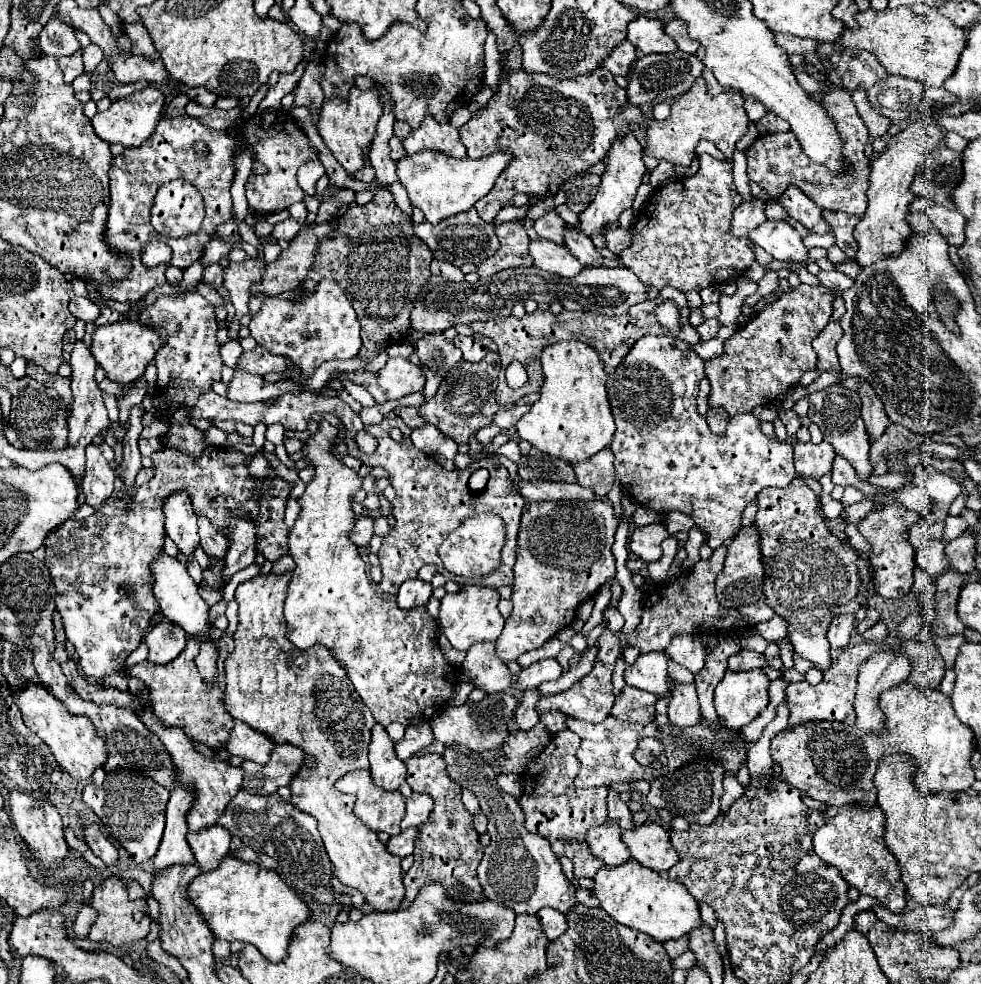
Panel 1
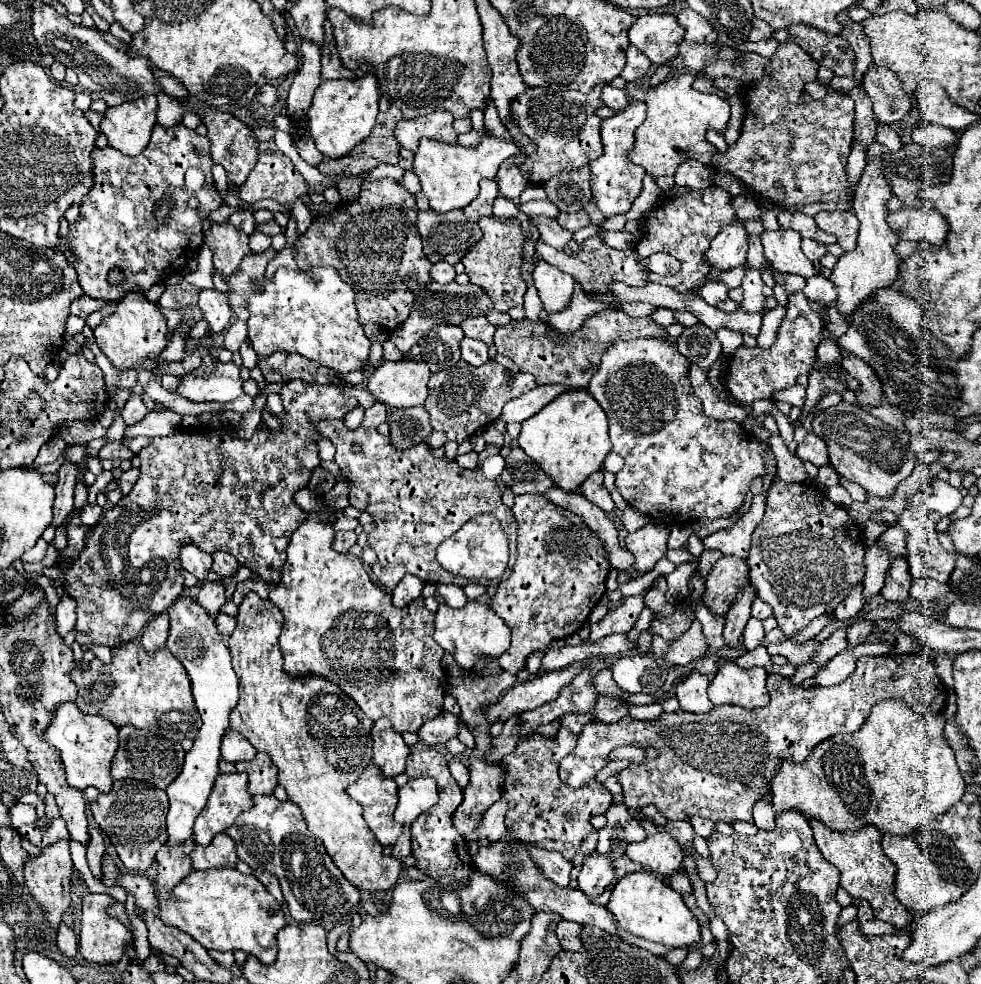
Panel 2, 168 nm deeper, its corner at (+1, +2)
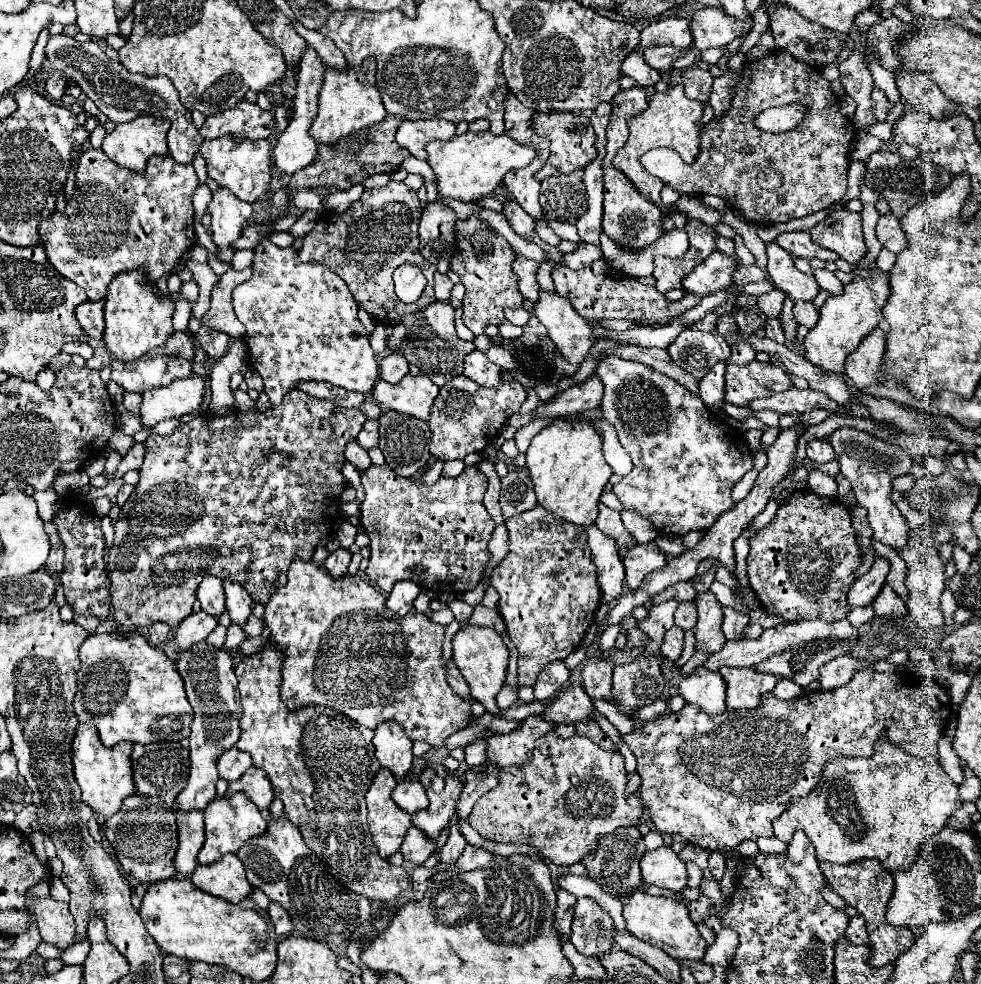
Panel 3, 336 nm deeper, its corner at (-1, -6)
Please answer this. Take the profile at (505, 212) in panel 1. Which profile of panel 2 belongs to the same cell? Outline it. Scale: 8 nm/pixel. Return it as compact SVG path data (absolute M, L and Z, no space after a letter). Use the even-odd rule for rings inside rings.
M545 198L545 200L531 200L531 202L527 202L527 204L521 204L519 206L521 208L521 212L525 212L527 216L531 216L531 214L545 214L545 216L549 216L549 218L557 218L559 216L559 210Z

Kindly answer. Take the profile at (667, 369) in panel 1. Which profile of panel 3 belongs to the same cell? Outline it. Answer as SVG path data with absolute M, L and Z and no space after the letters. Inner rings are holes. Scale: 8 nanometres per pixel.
M605 356L595 374L605 388L601 402L603 416L617 430L621 446L633 460L633 470L613 486L615 496L627 510L649 520L661 534L683 536L691 530L709 530L723 512L735 506L731 490L753 468L751 452L745 452L743 436L711 414L703 400L691 394L685 386L645 364L623 360L619 356Z

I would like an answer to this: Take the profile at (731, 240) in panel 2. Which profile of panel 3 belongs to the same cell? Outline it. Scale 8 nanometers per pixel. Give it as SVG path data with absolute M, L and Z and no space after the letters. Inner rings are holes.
M711 252L707 260L693 268L689 276L685 276L683 286L687 292L697 296L713 294L721 288L727 288L737 270L737 260L731 256L723 256L721 252Z

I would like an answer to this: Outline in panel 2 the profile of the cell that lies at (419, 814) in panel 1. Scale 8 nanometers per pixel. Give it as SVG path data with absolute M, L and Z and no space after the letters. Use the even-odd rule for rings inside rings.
M411 778L405 786L399 788L399 802L395 810L395 820L399 824L411 824L417 816L429 810L437 802L437 786L433 780Z

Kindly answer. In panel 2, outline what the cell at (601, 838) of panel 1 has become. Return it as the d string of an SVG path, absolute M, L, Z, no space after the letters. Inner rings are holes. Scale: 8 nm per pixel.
M593 852L585 858L585 862L581 866L581 872L577 878L577 888L589 898L597 898L611 884L613 874L615 874L615 870L611 866L611 860L605 860L603 856L597 856L597 852Z

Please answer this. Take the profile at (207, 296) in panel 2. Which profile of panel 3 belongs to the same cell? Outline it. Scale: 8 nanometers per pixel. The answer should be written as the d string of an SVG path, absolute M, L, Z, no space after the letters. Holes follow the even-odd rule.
M201 326L195 336L201 342L201 346L209 358L223 356L229 346L229 336L225 332L215 332L213 328L207 328L207 326Z

